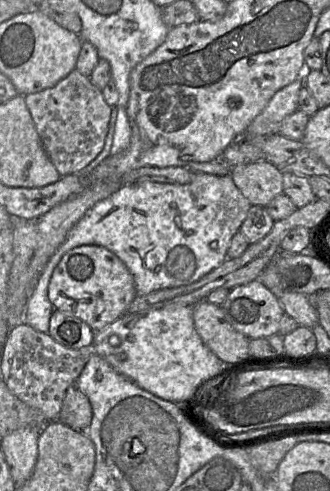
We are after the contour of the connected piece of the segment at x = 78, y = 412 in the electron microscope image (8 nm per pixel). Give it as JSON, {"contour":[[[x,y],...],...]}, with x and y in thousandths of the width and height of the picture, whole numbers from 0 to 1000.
{"contour":[[[233,776],[203,792],[176,857],[230,878],[261,880],[279,857],[279,827]]]}

